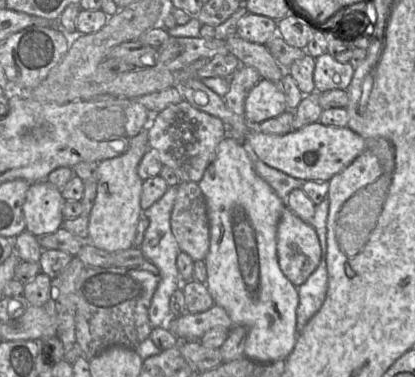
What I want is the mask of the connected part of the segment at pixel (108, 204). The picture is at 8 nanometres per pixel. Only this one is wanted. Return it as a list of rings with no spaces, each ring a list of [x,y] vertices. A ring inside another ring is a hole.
[[[145,127],[131,140],[128,150],[123,155],[98,163],[97,190],[89,215],[87,243],[110,253],[132,247],[142,216],[140,196],[143,180],[137,173],[137,167],[149,149],[148,127]]]

